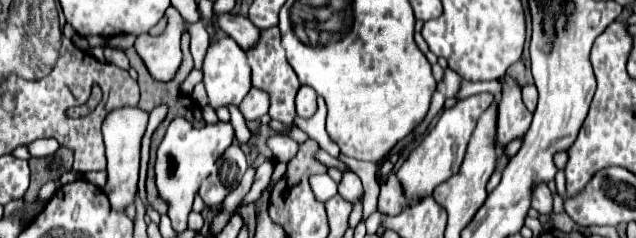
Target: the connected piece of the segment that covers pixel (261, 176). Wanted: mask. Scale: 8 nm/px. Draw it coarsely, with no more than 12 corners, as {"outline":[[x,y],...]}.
{"outline":[[272,160],[256,168],[254,184],[242,204],[258,200],[274,170]]}

